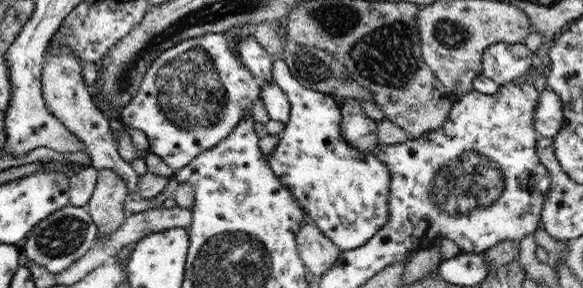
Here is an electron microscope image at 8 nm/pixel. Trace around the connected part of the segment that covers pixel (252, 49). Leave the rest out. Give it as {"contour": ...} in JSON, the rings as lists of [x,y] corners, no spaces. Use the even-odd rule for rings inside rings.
{"contour":[[[244,37],[236,46],[239,61],[253,74],[254,78],[264,83],[273,81],[270,76],[271,61],[269,54],[258,42],[250,37]]]}

